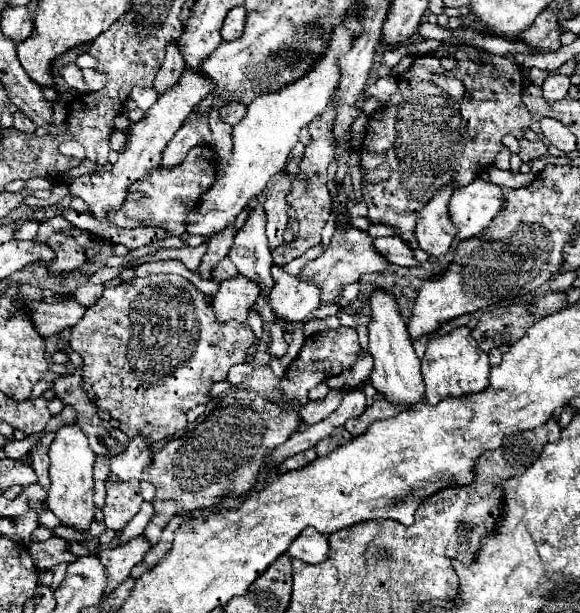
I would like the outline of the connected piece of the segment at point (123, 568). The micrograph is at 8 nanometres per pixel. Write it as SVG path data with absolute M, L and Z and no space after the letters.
M133 537L127 543L121 543L117 547L101 547L97 551L101 563L107 567L109 571L109 579L107 579L107 589L105 595L109 595L121 581L125 581L133 569L133 565L141 563L145 553L151 549L151 543L145 543L145 537Z

